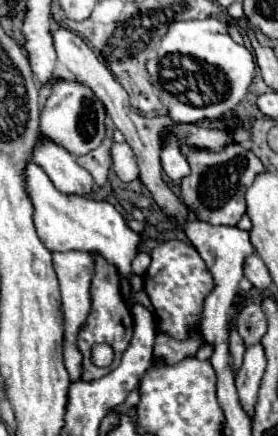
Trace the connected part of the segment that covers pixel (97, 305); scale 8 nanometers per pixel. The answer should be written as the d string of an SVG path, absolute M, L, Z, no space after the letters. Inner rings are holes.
M96 255L96 275L92 279L92 311L88 315L88 323L84 325L84 331L80 333L80 351L84 355L84 381L96 381L100 377L104 377L106 373L110 373L112 369L118 367L120 357L124 353L124 349L130 343L130 333L132 333L132 323L126 319L132 319L122 293L120 293L120 285L118 285L118 269L112 267L102 255ZM98 343L106 343L114 349L114 361L110 367L96 367L92 363L92 347Z

